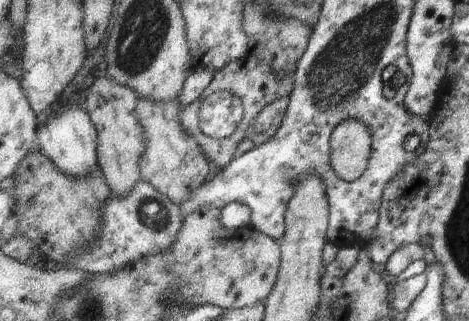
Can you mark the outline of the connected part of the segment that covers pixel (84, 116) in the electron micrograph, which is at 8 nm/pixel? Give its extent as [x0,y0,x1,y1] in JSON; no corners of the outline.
[37,105,99,178]

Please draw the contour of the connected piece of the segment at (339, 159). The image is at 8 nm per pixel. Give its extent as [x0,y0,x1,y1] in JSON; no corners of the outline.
[329,118,371,180]

